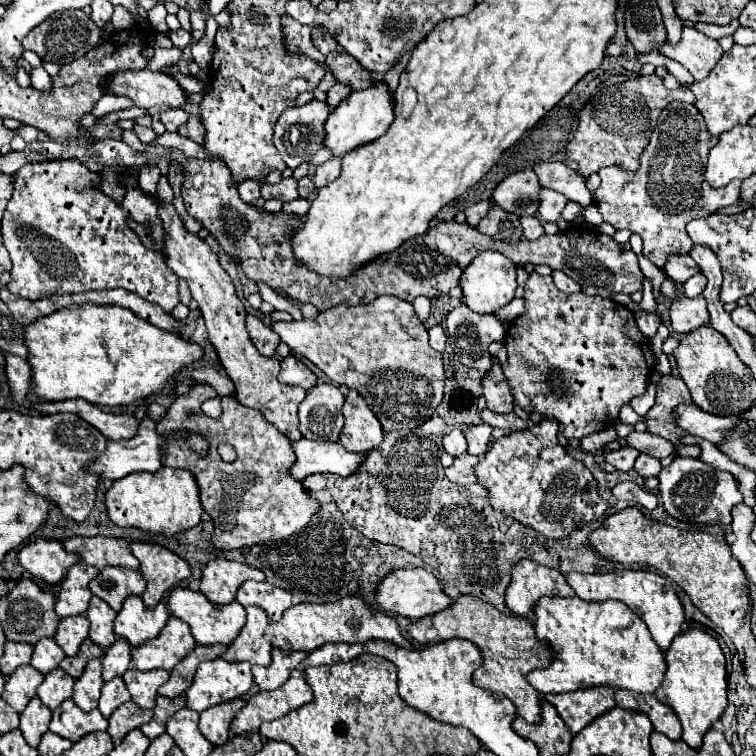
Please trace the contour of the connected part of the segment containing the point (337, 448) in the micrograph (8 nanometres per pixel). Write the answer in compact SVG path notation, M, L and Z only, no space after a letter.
M301 439L293 443L293 451L297 461L291 469L295 479L305 479L313 473L335 473L347 477L357 473L363 467L367 453L351 453L339 441L337 443L321 443L311 439Z

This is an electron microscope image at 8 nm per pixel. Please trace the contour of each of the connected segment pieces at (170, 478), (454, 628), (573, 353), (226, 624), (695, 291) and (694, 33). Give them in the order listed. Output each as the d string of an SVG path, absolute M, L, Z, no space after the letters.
M163 467L157 473L131 473L117 479L105 495L109 519L119 527L137 527L161 535L175 535L201 521L203 505L199 485L191 471Z
M461 595L449 609L411 623L409 635L421 645L439 643L451 637L473 641L481 649L481 655L483 655L483 665L479 667L479 671L473 673L473 683L487 691L509 697L515 703L519 717L523 717L527 723L539 723L541 695L537 689L529 685L527 675L529 671L539 669L541 665L551 665L553 653L547 641L537 639L535 629L529 619L519 617L519 615L505 615L493 605L481 601L479 597Z
M531 273L525 283L525 313L507 329L505 347L509 359L503 371L521 409L525 413L555 417L567 439L583 439L585 435L611 427L619 419L623 405L647 391L655 367L655 355L647 337L639 331L631 309L599 295L565 295L555 287L551 277L541 277L539 273Z
M177 587L171 591L167 607L169 607L171 615L179 617L181 621L185 621L191 627L195 641L201 645L211 645L211 643L229 645L233 641L233 637L239 633L239 629L245 625L245 609L237 601L233 601L229 605L215 605L203 593L183 589L183 587Z
M697 273L697 275L693 275L689 281L683 283L683 293L685 293L687 297L697 297L697 295L701 295L701 291L705 289L705 285L707 285L705 275Z
M685 27L679 45L665 43L659 53L687 67L695 81L703 81L711 73L711 67L715 67L715 63L721 59L723 49L715 39L699 33L695 27Z

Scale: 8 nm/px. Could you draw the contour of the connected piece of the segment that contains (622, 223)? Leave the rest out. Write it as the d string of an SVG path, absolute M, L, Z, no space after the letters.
M671 103L659 115L651 141L639 157L637 171L623 169L621 165L599 171L601 187L595 193L595 205L603 213L603 219L615 229L629 229L641 235L643 255L657 267L663 267L667 253L691 251L693 241L685 231L691 219L709 217L739 201L741 181L715 189L703 177L711 145L717 145L717 137L707 131L699 109L687 103Z

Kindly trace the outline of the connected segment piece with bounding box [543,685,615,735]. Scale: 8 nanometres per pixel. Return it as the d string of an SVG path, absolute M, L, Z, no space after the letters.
M607 685L601 687L587 687L577 689L571 693L559 693L559 695L543 695L545 701L549 701L561 719L567 723L569 731L577 735L583 727L587 727L595 717L615 707L613 689Z

